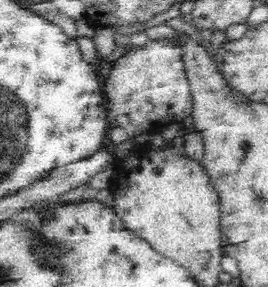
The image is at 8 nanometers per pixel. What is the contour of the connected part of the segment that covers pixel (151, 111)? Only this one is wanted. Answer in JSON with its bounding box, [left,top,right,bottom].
[101,42,192,139]

